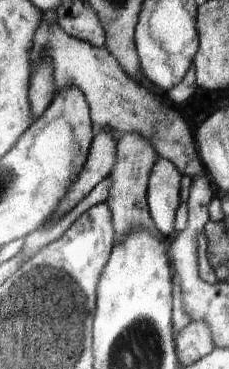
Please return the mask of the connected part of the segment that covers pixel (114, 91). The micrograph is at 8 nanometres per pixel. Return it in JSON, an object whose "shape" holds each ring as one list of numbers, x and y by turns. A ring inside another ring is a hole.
{"shape":[[46,16,35,35,30,57,32,75,43,65,49,65,54,72,56,91,78,88,83,93,89,101,95,132,111,129,139,133,151,141,158,158,169,161,180,175,189,175,192,180,209,178,199,160,194,135,177,107,126,75,122,65,105,47,93,47,87,41,67,35,54,18]]}

